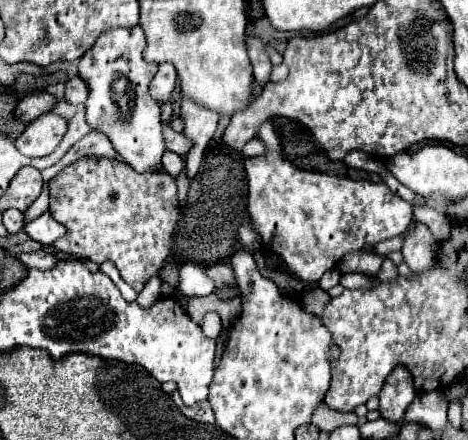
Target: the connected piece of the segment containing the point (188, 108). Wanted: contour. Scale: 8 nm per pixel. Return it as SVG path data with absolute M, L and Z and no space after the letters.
M179 89L179 97L181 97L181 117L185 121L183 133L189 139L193 139L193 143L195 143L195 147L191 149L193 153L187 157L187 177L189 177L189 181L193 181L195 173L199 171L207 143L211 141L211 137L217 131L219 117L215 111L209 111L207 107L193 103L191 99L185 99L185 95L181 95L181 89Z

